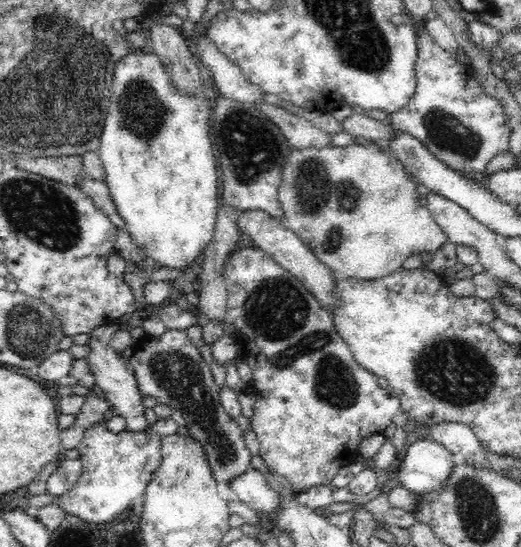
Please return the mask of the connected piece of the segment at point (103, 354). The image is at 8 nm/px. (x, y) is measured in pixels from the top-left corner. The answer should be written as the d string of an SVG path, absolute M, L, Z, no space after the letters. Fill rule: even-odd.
M112 323L110 326L101 326L93 329L89 333L91 340L85 345L85 348L89 350L85 359L88 362L89 370L95 376L95 385L99 385L105 394L105 399L119 412L119 416L127 420L128 431L141 432L145 431L149 426L145 418L145 407L141 402L144 395L139 393L139 389L136 389L135 374L132 373L130 361L125 359L122 353L115 352L115 349L111 348L110 345L111 337L120 330L120 326Z

